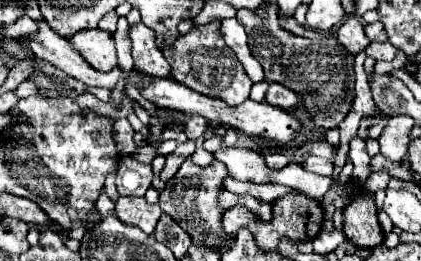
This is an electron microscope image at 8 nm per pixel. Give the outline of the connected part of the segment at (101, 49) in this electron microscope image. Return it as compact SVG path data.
M82 29L68 37L68 43L98 71L116 67L116 49L110 33L100 29Z

